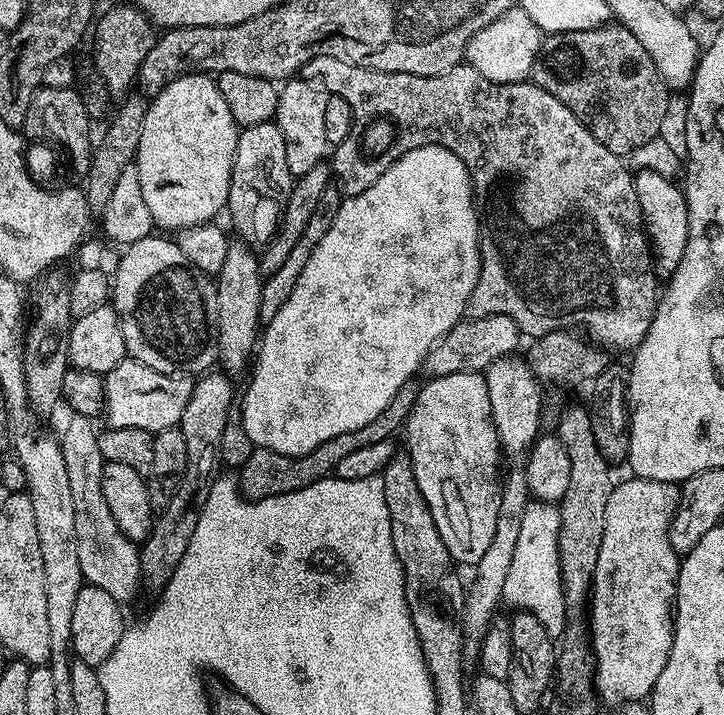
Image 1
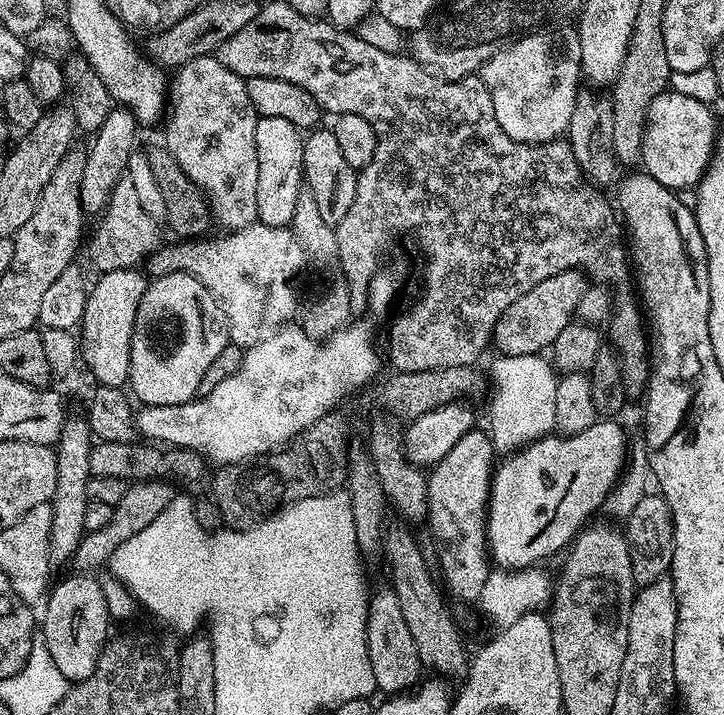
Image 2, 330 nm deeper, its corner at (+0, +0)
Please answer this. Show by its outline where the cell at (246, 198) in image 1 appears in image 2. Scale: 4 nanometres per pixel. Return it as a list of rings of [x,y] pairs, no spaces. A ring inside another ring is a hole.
[[[259,117],[254,126],[254,146],[258,154],[258,214],[257,221],[266,226],[289,227],[294,218],[294,206],[304,184],[302,150],[304,136],[294,122],[282,118]]]

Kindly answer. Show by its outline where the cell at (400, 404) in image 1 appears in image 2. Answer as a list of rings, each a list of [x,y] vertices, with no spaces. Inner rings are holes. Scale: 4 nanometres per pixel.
[[[579,269],[563,271],[538,282],[534,289],[512,302],[499,316],[492,332],[493,347],[501,355],[533,356],[549,349],[558,334],[573,321],[576,308],[589,288],[587,275]]]

